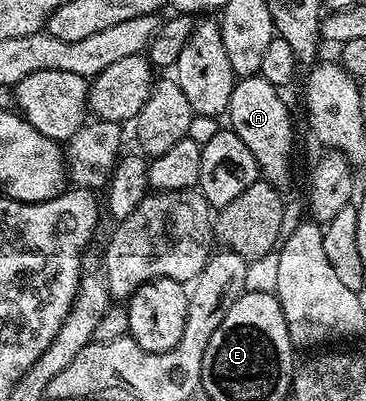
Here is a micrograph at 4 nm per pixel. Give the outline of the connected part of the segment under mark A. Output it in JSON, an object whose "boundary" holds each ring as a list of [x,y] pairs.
{"boundary":[[[246,75],[233,84],[231,101],[227,112],[228,126],[237,134],[239,141],[251,149],[264,182],[274,187],[284,188],[289,179],[289,166],[293,159],[293,119],[285,104],[282,92],[271,81],[259,75]]]}

